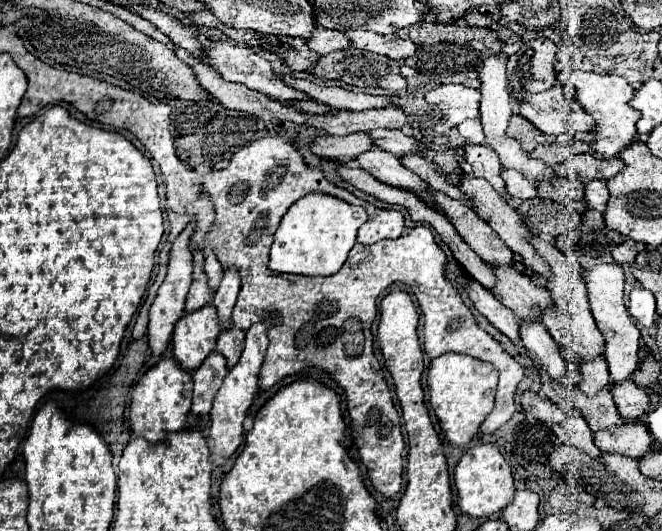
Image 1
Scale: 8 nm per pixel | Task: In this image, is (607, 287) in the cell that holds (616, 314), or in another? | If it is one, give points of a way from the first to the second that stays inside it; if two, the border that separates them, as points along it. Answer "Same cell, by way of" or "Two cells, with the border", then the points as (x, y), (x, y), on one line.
Same cell, by way of (604, 301)

